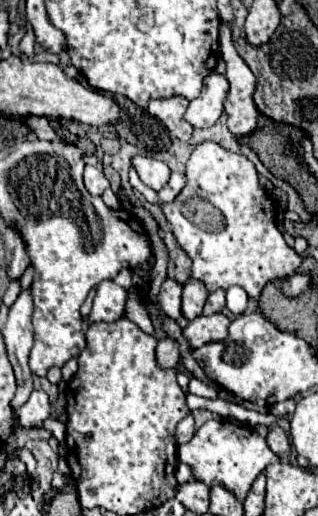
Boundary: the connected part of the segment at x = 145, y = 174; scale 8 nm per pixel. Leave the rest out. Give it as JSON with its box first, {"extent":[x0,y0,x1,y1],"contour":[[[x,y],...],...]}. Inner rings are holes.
{"extent":[130,154,170,190],"contour":[[[136,154],[132,156],[130,160],[132,168],[138,172],[140,180],[150,186],[152,190],[160,190],[166,182],[168,182],[168,176],[170,176],[170,170],[164,162],[160,160],[154,160],[154,158],[148,158],[148,156],[142,156],[142,154]]]}

